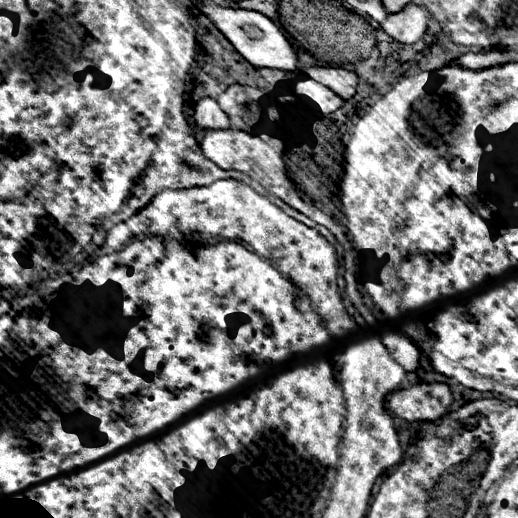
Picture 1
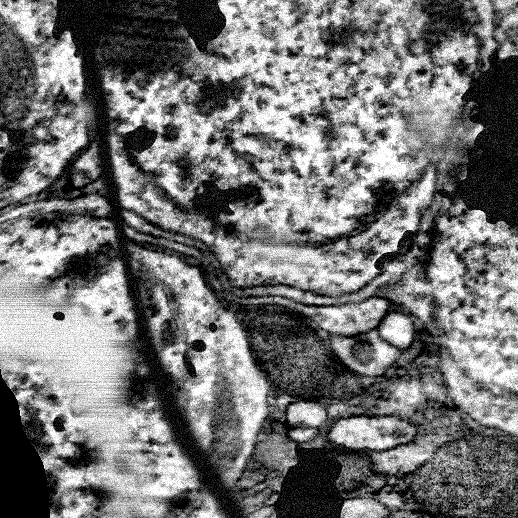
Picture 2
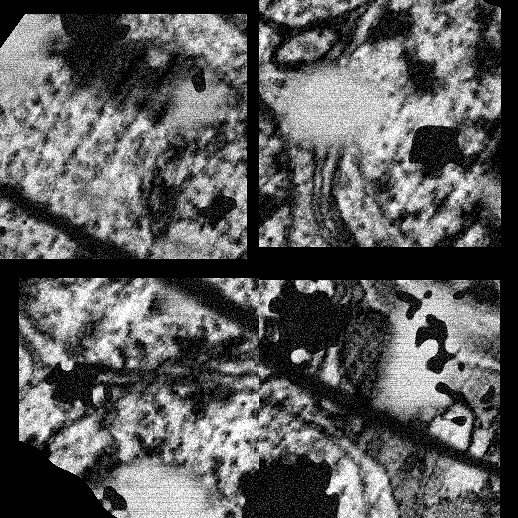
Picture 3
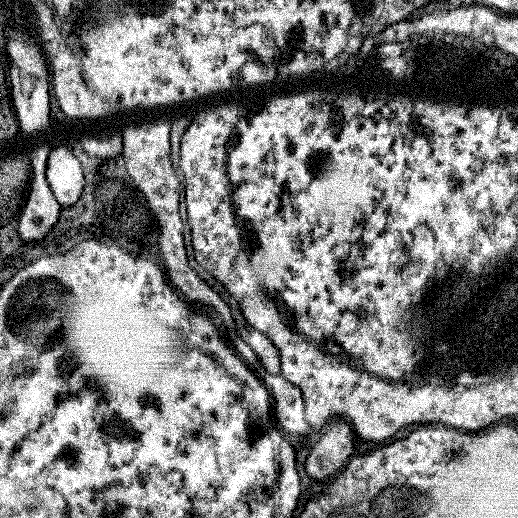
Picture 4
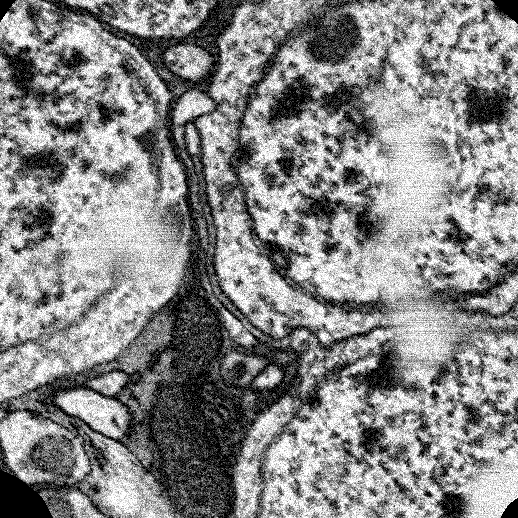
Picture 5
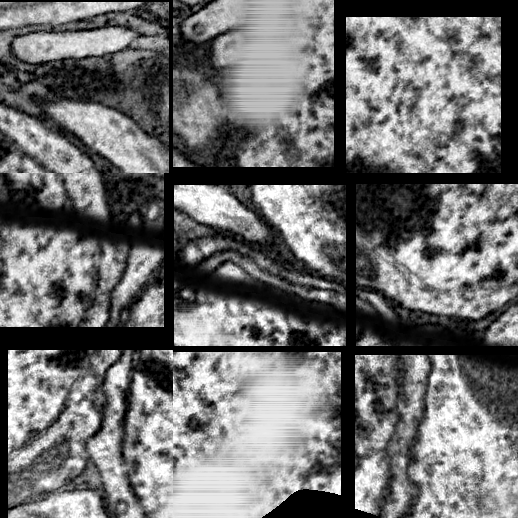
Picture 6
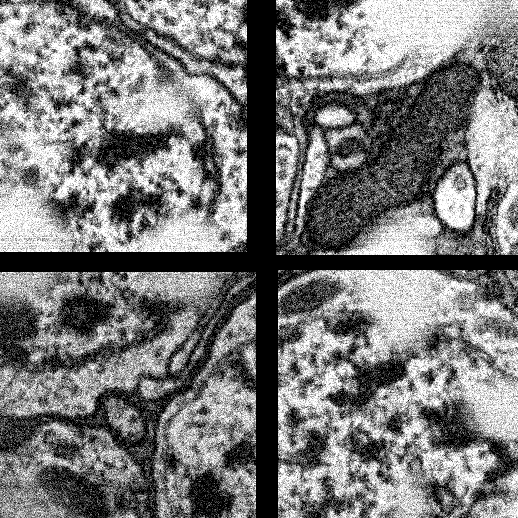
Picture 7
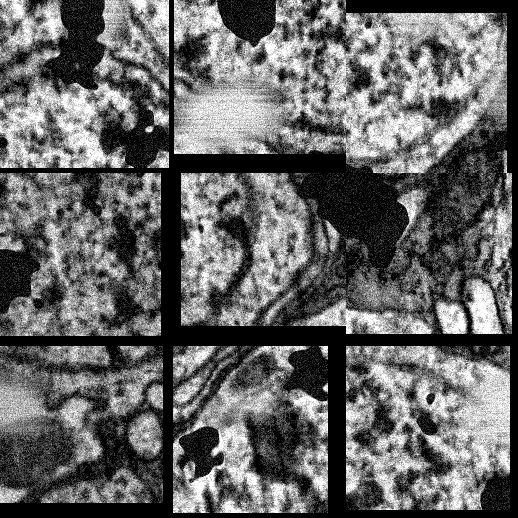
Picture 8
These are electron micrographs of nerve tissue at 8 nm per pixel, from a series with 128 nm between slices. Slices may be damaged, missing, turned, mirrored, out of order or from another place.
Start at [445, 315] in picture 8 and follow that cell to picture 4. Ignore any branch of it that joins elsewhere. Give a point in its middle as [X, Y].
[63, 175]

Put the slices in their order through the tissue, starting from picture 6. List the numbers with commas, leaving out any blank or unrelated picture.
6, 8, 5, 7, 3, 2, 1, 4

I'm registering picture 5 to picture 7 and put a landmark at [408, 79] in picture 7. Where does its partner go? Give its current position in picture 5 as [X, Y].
[242, 469]

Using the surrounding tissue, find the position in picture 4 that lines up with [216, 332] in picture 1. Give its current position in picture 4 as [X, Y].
[313, 174]

